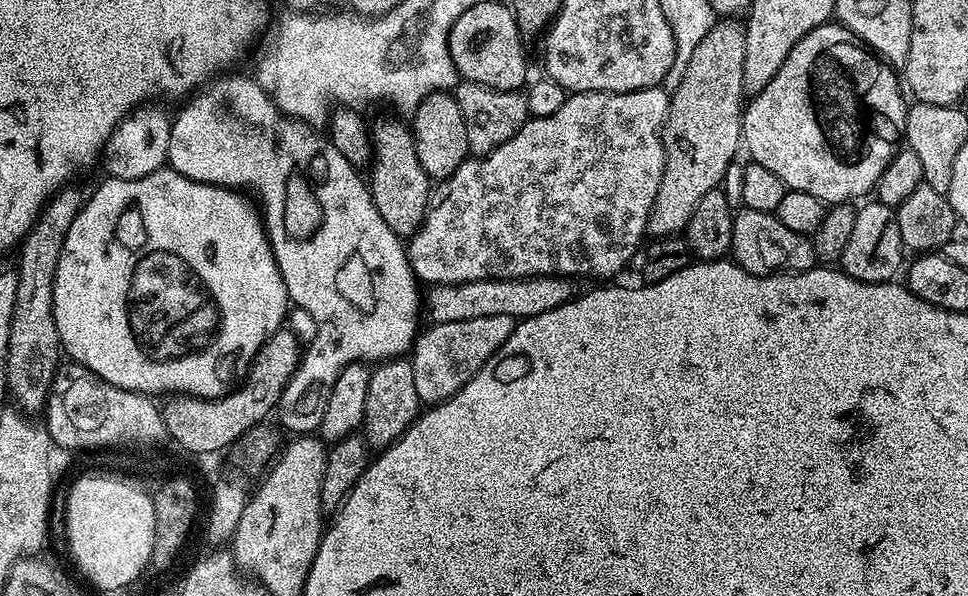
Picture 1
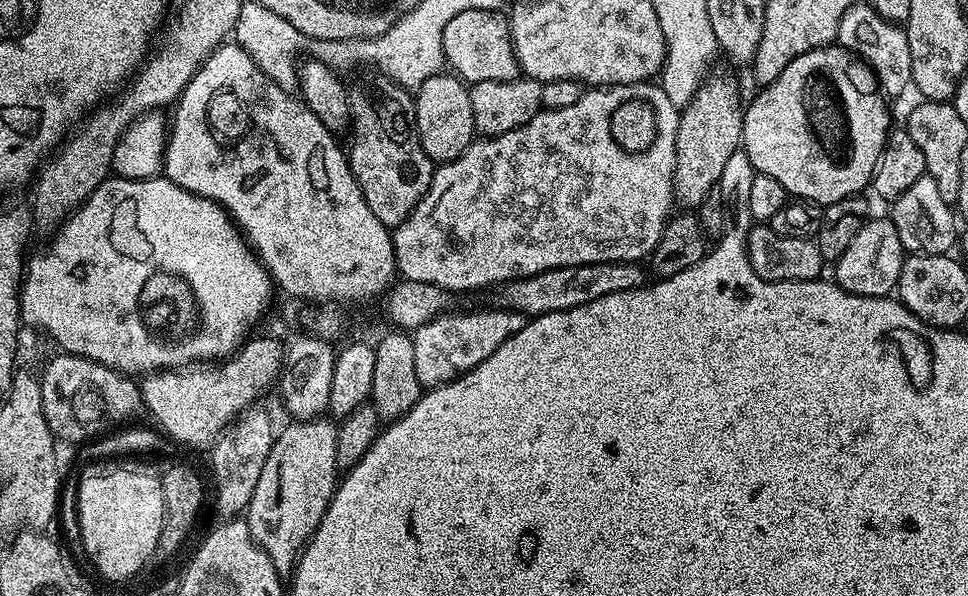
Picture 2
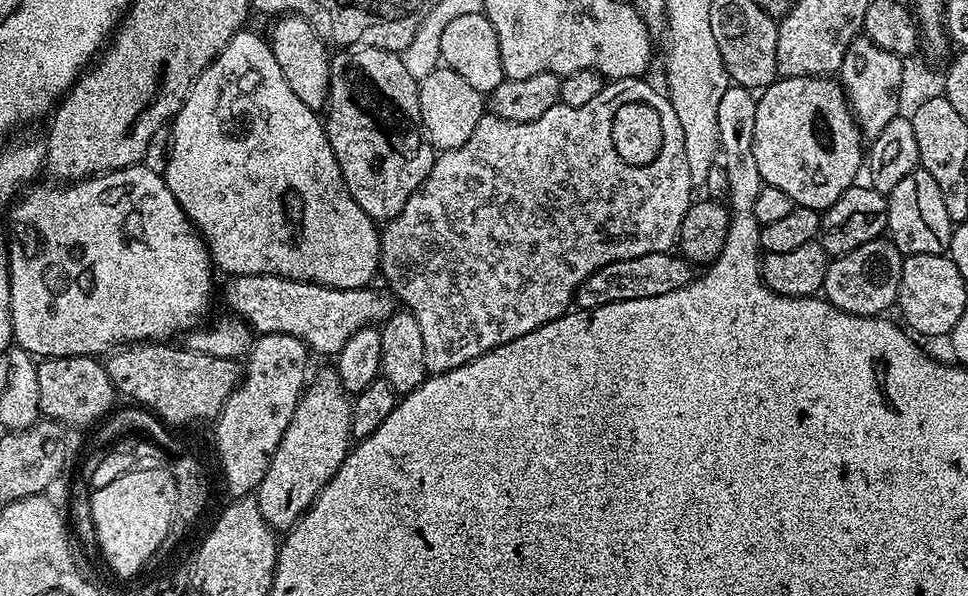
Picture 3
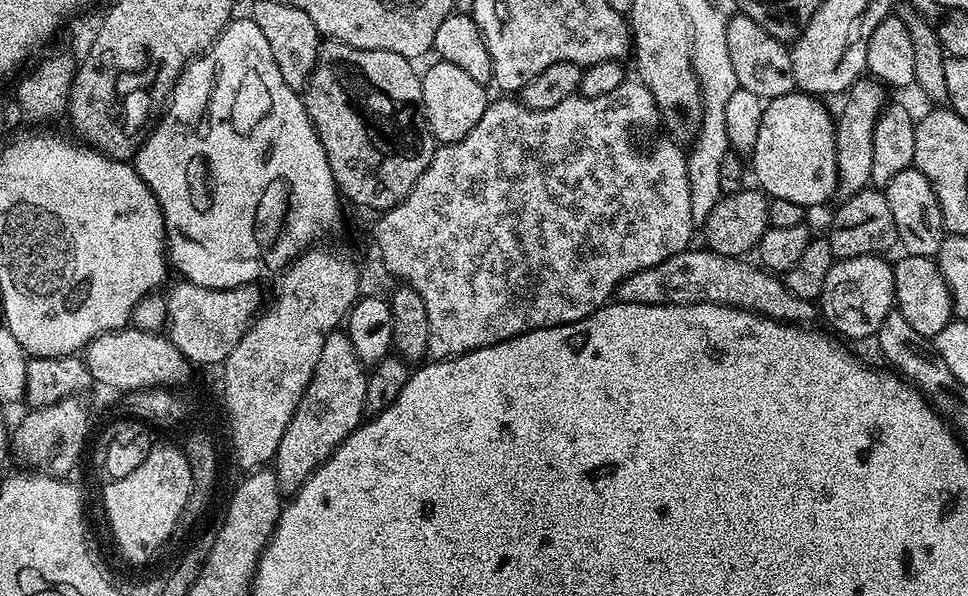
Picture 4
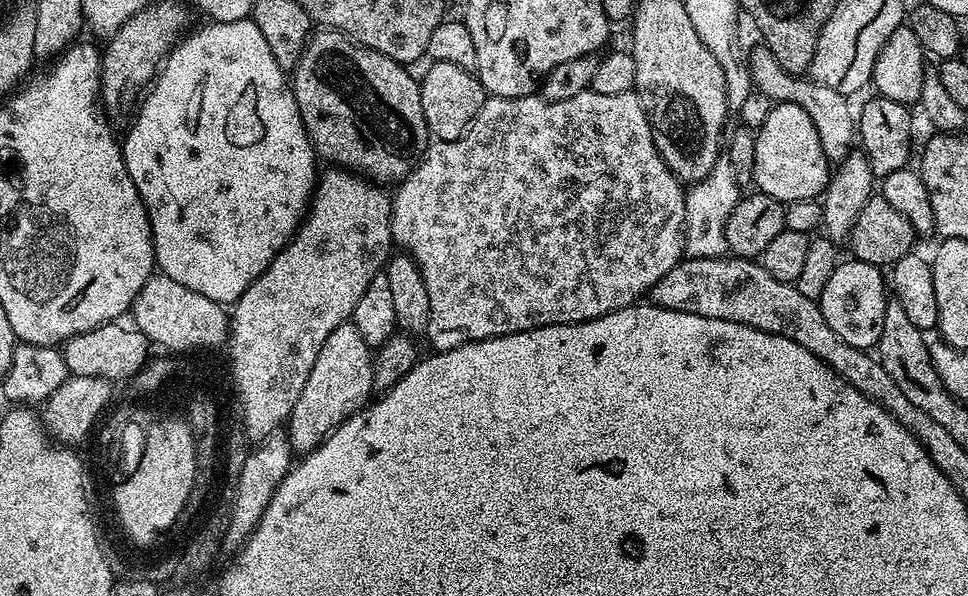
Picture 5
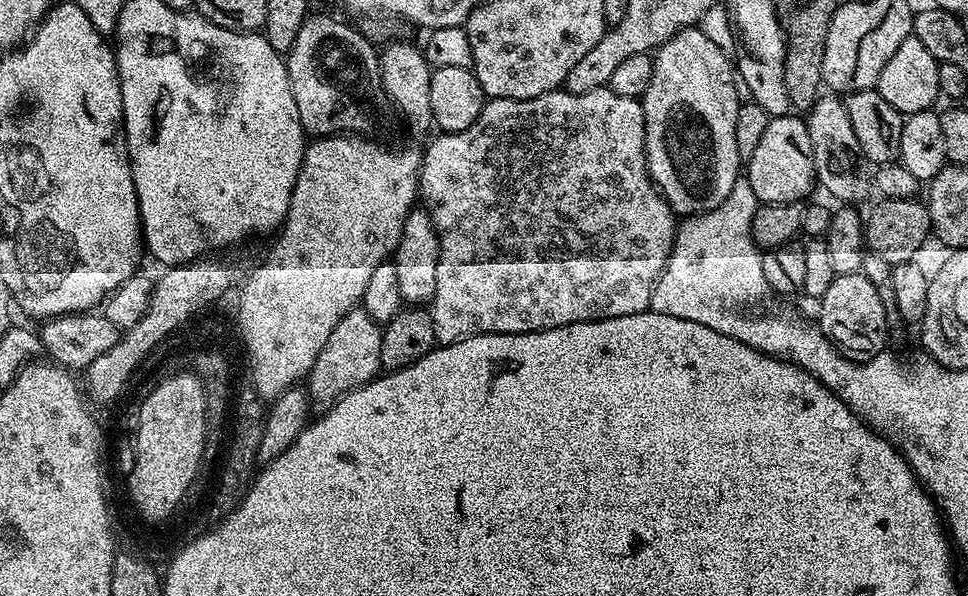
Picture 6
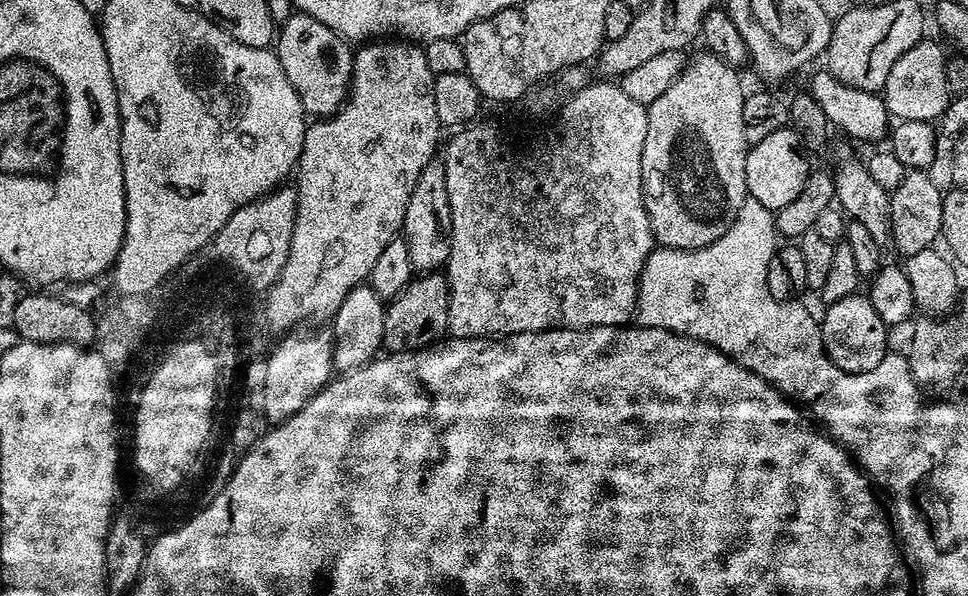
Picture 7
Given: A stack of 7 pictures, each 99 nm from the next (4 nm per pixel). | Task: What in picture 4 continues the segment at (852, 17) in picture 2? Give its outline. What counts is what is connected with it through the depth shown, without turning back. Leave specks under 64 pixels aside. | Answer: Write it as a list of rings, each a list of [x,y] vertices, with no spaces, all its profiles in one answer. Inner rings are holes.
[[[861,78],[848,89],[846,99],[848,105],[841,110],[835,121],[836,125],[836,161],[838,162],[838,178],[835,195],[847,198],[858,194],[869,187],[872,175],[870,166],[874,163],[874,126],[880,113],[886,107],[884,100],[885,85],[875,78]]]

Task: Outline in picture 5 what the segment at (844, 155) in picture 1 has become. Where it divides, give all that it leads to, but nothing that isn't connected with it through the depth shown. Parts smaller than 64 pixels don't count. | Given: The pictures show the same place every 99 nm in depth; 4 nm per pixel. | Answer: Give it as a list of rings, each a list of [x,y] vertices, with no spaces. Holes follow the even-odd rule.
[[[773,103],[766,122],[755,133],[754,184],[759,191],[781,202],[814,200],[828,187],[830,161],[823,152],[818,130],[802,106]]]

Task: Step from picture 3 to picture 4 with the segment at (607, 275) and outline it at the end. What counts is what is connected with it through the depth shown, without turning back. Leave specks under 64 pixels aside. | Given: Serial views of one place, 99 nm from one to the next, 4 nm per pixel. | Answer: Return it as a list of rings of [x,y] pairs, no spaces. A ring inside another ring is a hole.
[[[707,250],[679,252],[666,258],[666,262],[658,262],[658,266],[627,276],[616,287],[614,296],[625,304],[730,304],[770,320],[785,322],[812,322],[818,316],[813,301],[798,298],[779,275],[748,262],[738,256],[723,256]]]

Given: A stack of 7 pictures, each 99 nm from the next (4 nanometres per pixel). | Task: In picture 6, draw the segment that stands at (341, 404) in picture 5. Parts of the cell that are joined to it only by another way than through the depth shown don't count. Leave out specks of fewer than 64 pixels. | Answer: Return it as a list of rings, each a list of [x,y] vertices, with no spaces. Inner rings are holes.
[[[357,306],[349,310],[346,318],[342,318],[342,322],[338,322],[338,326],[334,326],[334,330],[330,330],[330,338],[326,338],[326,346],[322,346],[322,354],[318,354],[318,358],[314,362],[312,371],[306,377],[306,391],[309,401],[313,405],[324,404],[323,406],[331,406],[345,396],[347,392],[353,392],[354,389],[360,388],[364,384],[369,384],[381,375],[380,355],[382,354],[382,328],[376,323],[374,318],[370,318],[370,314],[366,314],[363,307]]]

